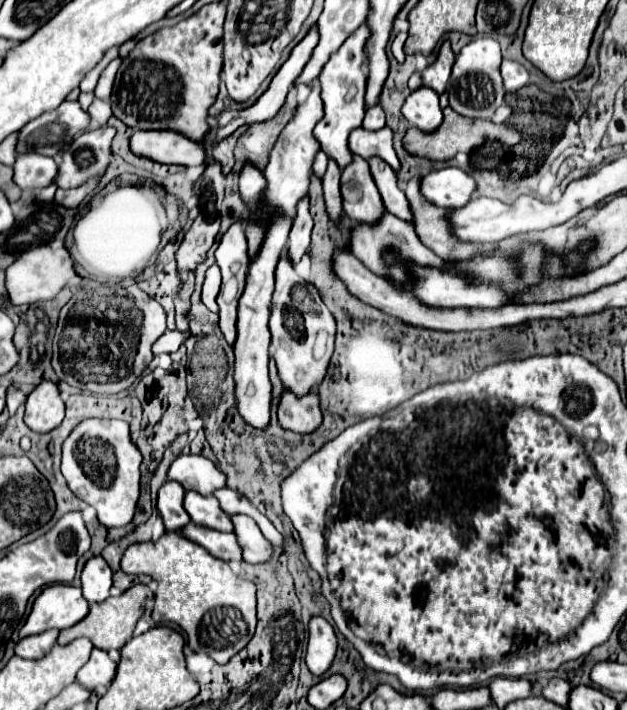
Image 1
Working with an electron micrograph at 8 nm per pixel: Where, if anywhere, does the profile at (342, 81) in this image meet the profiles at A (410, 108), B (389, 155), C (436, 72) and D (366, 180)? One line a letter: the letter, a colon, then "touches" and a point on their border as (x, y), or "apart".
A: apart
B: touches (348, 140)
C: apart
D: touches (349, 164)

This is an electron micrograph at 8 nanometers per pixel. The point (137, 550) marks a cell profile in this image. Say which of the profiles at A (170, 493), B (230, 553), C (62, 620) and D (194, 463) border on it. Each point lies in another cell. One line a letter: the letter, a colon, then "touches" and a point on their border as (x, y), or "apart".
A: touches (173, 531)
B: touches (203, 547)
C: apart
D: apart

